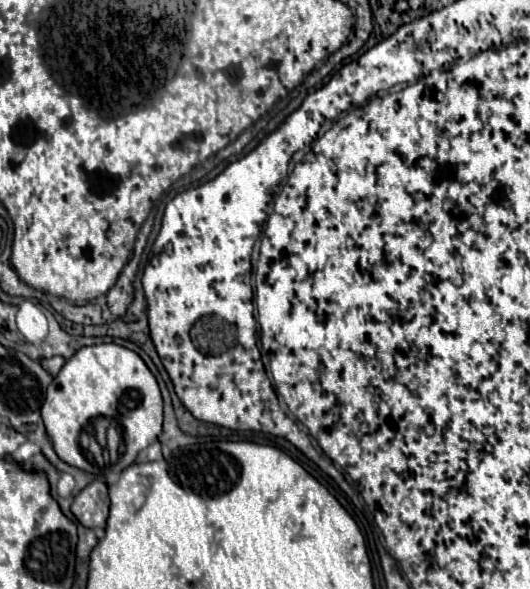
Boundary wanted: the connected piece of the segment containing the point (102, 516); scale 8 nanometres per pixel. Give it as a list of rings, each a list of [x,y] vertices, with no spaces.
[[[99,479],[91,481],[73,501],[73,515],[85,527],[105,527],[107,521],[107,485]]]

